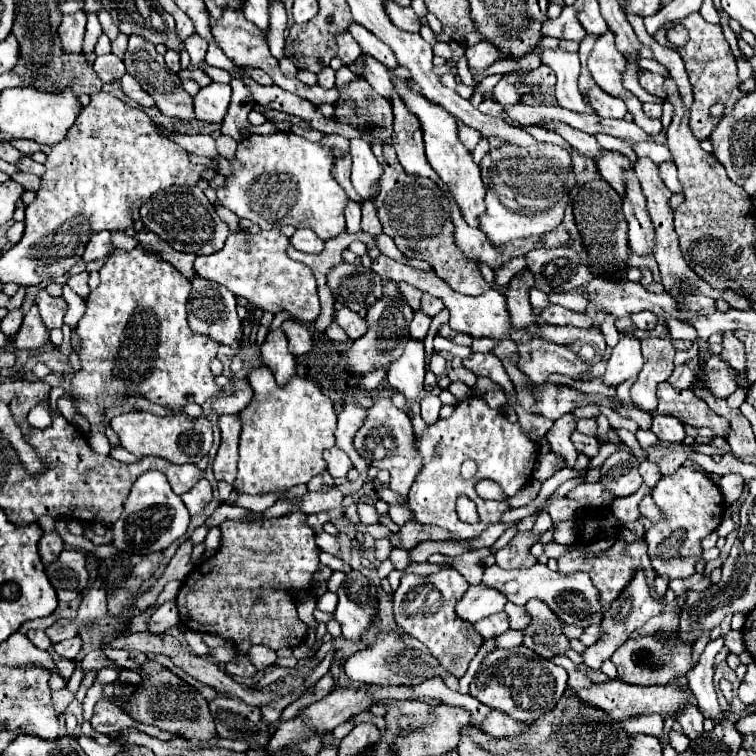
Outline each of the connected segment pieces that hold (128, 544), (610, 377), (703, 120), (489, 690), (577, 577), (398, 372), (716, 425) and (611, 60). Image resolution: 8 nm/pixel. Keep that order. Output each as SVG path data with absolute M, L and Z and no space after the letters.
M148 471L138 477L132 485L126 501L124 513L116 523L110 525L112 545L126 553L154 553L166 549L172 541L182 537L188 529L190 515L182 499L172 491L168 479L160 471Z
M622 337L620 343L612 349L612 355L608 359L606 373L602 375L604 383L610 387L616 387L624 383L626 379L632 379L640 373L642 369L642 351L640 351L640 341Z
M690 13L684 21L677 21L682 23L688 33L690 39L684 47L678 47L676 51L680 53L690 83L692 83L692 91L694 91L694 105L690 109L690 129L694 133L696 139L708 139L712 129L718 125L718 117L710 117L708 109L714 103L722 103L726 107L726 113L730 113L736 105L736 101L740 97L744 97L746 93L740 91L740 79L738 79L738 69L736 69L736 57L722 33L720 25L712 25L708 23L700 13Z
M518 645L514 649L494 649L482 659L482 665L470 683L470 695L480 703L504 711L516 721L536 723L556 707L566 689L566 679L568 673L562 667L532 653L528 647Z
M536 563L530 569L502 569L498 565L486 567L484 577L482 577L484 587L498 589L508 597L508 601L516 605L526 605L530 599L540 599L550 605L556 615L570 625L600 625L604 619L604 605L600 601L600 591L594 587L590 573L588 571L576 571L570 575L560 575L558 571L550 571L546 565Z
M408 341L402 357L388 371L388 383L396 393L402 393L410 403L420 399L424 389L424 345L422 341Z
M668 381L658 385L658 411L678 417L682 423L692 427L710 427L716 437L724 437L728 421L716 415L692 389L676 389Z
M610 31L596 41L596 45L588 57L588 69L600 89L608 91L608 95L622 99L626 105L632 103L632 105L636 105L634 109L640 109L640 99L634 97L622 85L626 61L624 61L624 55L616 49L614 37Z

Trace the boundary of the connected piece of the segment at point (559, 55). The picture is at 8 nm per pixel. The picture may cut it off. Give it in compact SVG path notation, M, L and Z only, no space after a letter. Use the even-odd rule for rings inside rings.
M546 49L542 51L542 63L550 65L556 73L556 99L558 105L570 109L574 113L596 115L596 111L584 101L578 91L578 75L580 75L580 59L578 53L566 53L562 49Z

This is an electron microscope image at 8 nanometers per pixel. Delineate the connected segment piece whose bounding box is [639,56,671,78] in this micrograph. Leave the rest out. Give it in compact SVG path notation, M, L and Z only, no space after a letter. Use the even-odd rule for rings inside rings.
M640 56L639 67L654 73L659 73L665 78L671 77L668 69L655 59L647 59Z

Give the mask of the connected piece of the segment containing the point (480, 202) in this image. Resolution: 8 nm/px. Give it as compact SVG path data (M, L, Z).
M390 71L390 77L392 77L392 83L394 83L398 95L406 103L406 107L420 121L420 127L422 127L422 133L424 133L424 145L426 145L428 163L432 165L432 169L440 175L440 179L448 185L448 189L456 197L456 203L460 205L460 211L462 211L464 219L468 221L468 225L476 227L478 225L478 215L486 209L484 207L484 195L486 195L486 191L484 191L484 183L482 183L482 177L480 177L480 167L472 161L470 151L464 145L460 145L456 117L452 117L444 107L440 107L440 105L428 101L424 95L416 93L410 87L408 79L396 77L392 71Z

